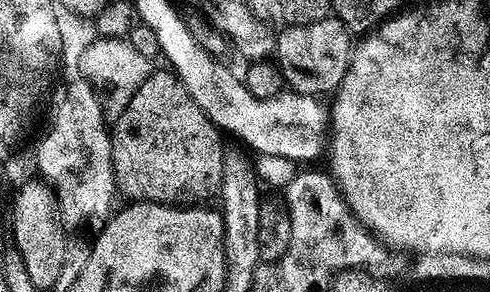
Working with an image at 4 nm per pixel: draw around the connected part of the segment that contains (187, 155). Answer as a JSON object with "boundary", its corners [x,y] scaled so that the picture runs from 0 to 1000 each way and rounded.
{"boundary":[[[347,236],[310,240],[306,264],[271,318],[263,360],[233,411],[224,438],[227,551],[235,596],[235,637],[259,688],[298,688],[339,702],[406,702],[429,675],[445,671],[451,634],[451,565],[459,514],[457,466],[427,401],[386,332],[386,305]]]}

